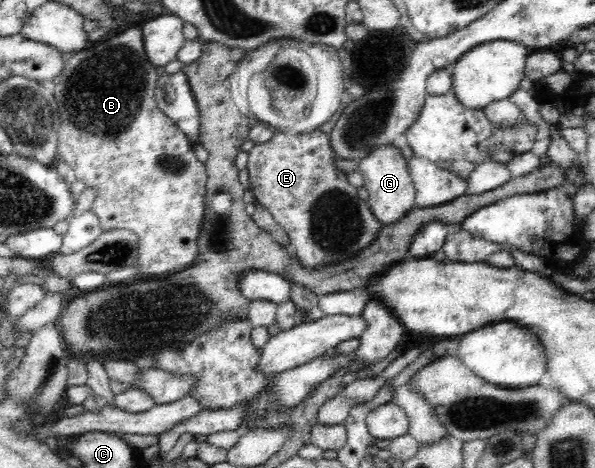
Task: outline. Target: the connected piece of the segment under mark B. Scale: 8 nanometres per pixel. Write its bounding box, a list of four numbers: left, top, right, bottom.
[53,27,207,280]

